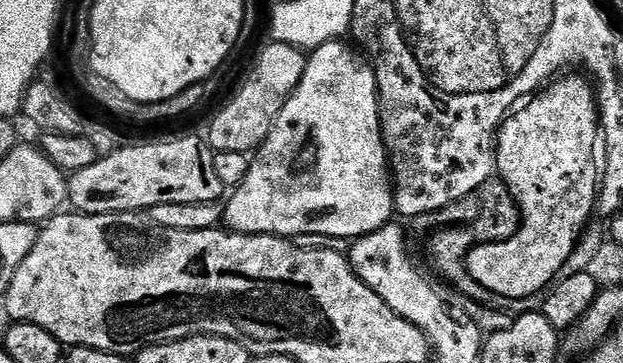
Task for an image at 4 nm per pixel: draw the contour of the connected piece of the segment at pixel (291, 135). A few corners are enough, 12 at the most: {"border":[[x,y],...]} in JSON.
{"border":[[324,43],[224,222],[353,240],[391,221],[374,67]]}

